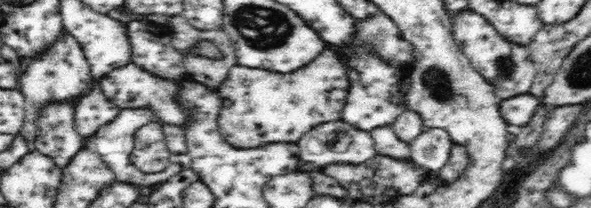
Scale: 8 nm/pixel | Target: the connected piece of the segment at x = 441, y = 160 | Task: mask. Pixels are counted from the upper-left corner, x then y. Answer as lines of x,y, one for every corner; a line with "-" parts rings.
431,128
431,130
419,134
417,140
413,140
409,144
409,148
411,148
411,156
413,156
415,164
435,172
447,164
453,145
454,142
446,130

